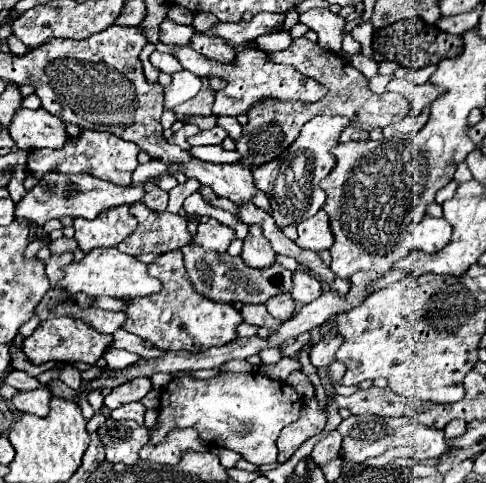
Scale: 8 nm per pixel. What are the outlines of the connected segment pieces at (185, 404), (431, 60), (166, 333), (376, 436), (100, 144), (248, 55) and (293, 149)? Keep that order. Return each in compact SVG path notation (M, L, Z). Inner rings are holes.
M226 372L226 374L220 374L210 380L196 380L196 378L186 378L186 376L174 378L164 388L160 404L162 404L162 408L158 408L156 426L150 430L150 444L156 446L156 444L164 442L168 432L174 428L194 428L208 446L236 450L244 456L244 460L248 460L256 466L276 462L276 438L284 426L288 426L300 418L300 410L302 410L302 400L290 384L270 380L258 372L250 372L250 374Z
M412 18L412 20L398 20L390 26L374 30L372 48L378 54L382 54L384 60L390 60L400 66L408 66L408 68L416 70L416 68L424 68L428 64L438 64L444 58L458 56L462 52L462 36L446 34L432 24L426 24L424 20Z
M180 250L160 254L158 260L148 266L148 274L160 278L162 292L130 300L130 306L124 310L128 314L126 324L122 324L124 330L144 338L154 348L188 352L204 352L212 346L226 346L238 338L236 328L242 322L242 316L232 304L216 304L194 292L184 272Z
M372 414L350 416L350 418L342 420L338 426L338 432L344 438L342 440L342 458L350 460L350 462L364 462L368 458L380 456L384 450L388 450L392 446L412 448L414 450L412 458L416 458L416 460L444 456L448 450L448 444L444 442L444 432L428 428L424 424L420 424L420 426L414 426L414 424L416 424L416 420L406 418L406 416L400 416L400 418L380 418L380 416L372 416Z
M82 130L78 140L68 140L62 150L40 148L28 154L28 170L34 178L44 176L44 172L64 172L64 174L90 174L120 186L128 186L132 182L132 172L138 166L140 148L132 142L124 142L110 132L94 132Z
M160 42L156 46L156 50L176 56L186 70L190 70L198 76L218 76L218 78L226 80L226 88L216 92L216 98L214 98L212 112L218 114L218 116L234 116L236 118L236 116L246 114L250 108L254 108L260 102L266 102L266 100L312 104L316 100L322 100L328 94L328 88L318 84L314 78L308 78L308 76L300 74L292 66L272 62L270 56L264 50L258 50L258 48L244 48L228 64L216 62L216 60L204 56L204 54L198 54L194 48L168 48L166 44Z
M314 116L302 126L300 136L276 160L270 160L254 170L254 184L266 192L274 210L272 216L280 228L312 218L324 206L326 192L320 190L318 184L334 168L332 148L338 146L340 132L348 124L350 120L346 116ZM296 156L304 156L306 164L296 164Z

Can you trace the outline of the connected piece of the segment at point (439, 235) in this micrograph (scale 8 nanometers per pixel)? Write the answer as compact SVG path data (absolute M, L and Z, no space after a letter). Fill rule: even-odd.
M426 216L420 224L412 226L412 234L422 252L440 252L452 238L452 226L444 218Z

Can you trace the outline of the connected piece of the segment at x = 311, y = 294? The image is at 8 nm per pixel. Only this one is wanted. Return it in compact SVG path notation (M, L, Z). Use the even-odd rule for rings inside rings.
M294 272L294 288L292 288L292 298L300 304L308 304L312 300L316 300L322 292L320 292L320 282L306 272Z

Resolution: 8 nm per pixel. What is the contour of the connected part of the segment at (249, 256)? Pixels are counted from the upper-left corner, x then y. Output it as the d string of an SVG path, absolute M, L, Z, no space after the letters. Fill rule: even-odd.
M250 226L250 232L244 238L244 248L242 248L240 258L250 268L268 268L276 262L274 250L270 248L268 240L262 236L260 228L256 226Z

